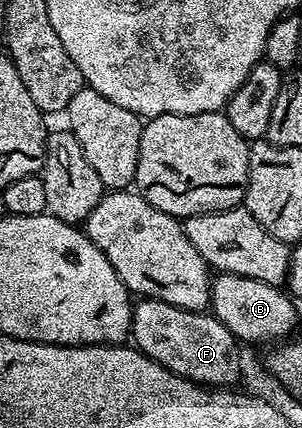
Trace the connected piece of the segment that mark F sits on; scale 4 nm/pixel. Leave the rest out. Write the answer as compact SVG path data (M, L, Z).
M147 297L139 302L139 305L137 302L133 306L130 315L130 337L136 348L148 355L148 359L203 387L234 387L239 384L244 364L244 357L238 350L240 342L232 335L232 331L228 331L228 327L224 327L224 323L220 323L220 319L213 312L193 313L187 309L172 307L172 303L164 303L154 297Z

